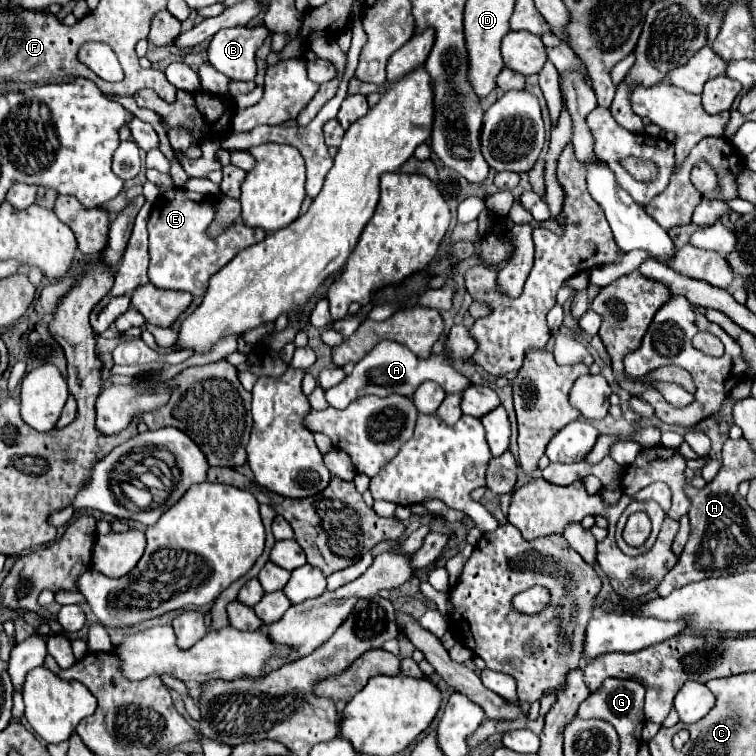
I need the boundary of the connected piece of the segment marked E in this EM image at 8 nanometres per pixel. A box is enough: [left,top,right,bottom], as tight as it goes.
[150,189,266,297]

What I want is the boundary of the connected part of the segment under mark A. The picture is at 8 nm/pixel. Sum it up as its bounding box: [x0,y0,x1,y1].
[326,341,468,409]

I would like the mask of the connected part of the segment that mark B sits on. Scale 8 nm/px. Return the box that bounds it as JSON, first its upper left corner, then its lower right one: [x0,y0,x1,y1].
[208,27,266,81]

